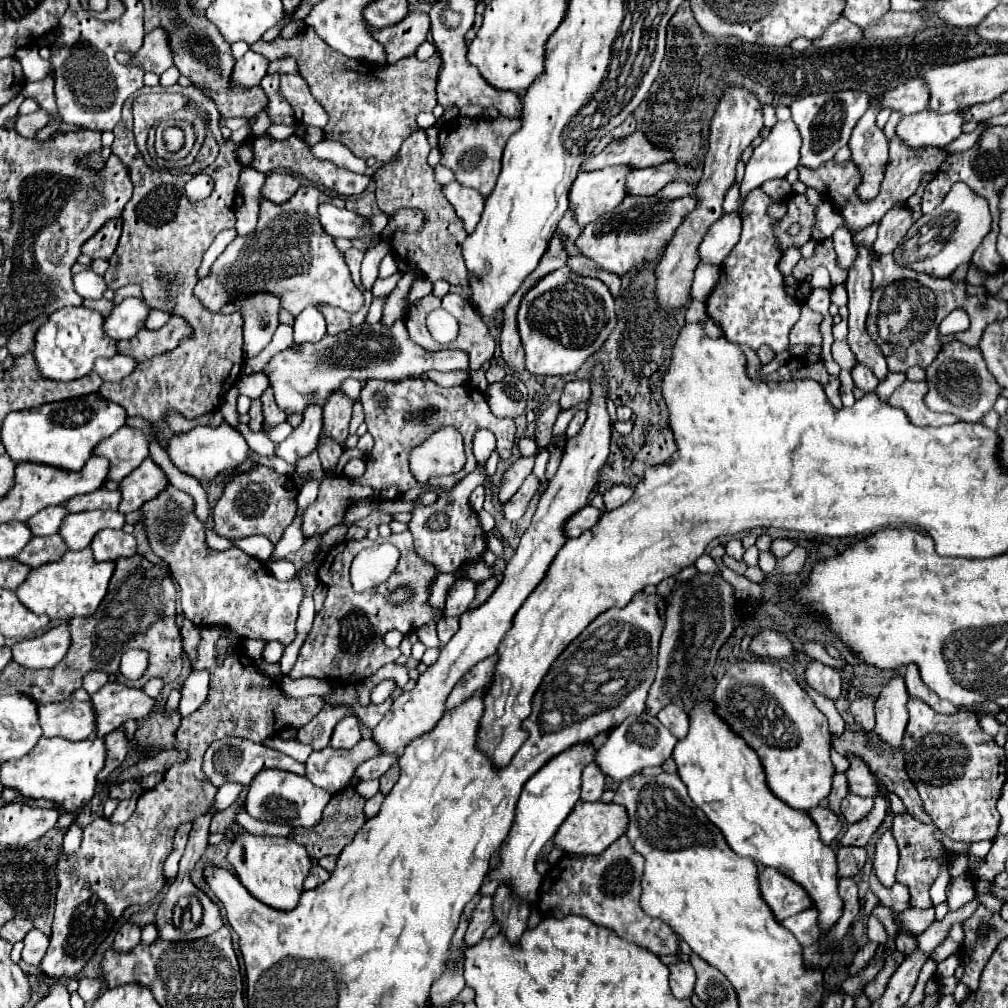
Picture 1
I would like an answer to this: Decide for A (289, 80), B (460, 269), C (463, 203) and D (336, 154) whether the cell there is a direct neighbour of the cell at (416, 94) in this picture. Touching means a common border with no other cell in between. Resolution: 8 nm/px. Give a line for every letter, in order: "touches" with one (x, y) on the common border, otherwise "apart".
A: touches (316, 98)
B: touches (406, 138)
C: apart
D: touches (347, 148)

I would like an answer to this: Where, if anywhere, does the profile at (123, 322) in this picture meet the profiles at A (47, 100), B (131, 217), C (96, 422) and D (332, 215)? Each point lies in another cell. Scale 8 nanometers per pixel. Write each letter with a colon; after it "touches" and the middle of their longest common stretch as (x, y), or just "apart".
A: apart
B: touches (147, 303)
C: apart
D: apart

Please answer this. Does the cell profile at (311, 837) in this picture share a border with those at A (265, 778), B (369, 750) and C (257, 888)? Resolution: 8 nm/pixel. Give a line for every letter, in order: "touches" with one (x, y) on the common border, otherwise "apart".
A: touches (321, 817)
B: touches (340, 790)
C: touches (301, 844)

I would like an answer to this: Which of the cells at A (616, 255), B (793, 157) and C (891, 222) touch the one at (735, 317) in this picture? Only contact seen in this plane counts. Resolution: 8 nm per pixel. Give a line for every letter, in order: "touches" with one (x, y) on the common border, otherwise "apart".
A: apart
B: touches (748, 192)
C: apart

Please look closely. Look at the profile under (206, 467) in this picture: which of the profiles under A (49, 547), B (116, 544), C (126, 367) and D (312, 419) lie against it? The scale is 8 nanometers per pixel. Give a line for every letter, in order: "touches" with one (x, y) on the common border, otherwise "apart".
A: apart
B: apart
C: apart
D: touches (285, 460)

